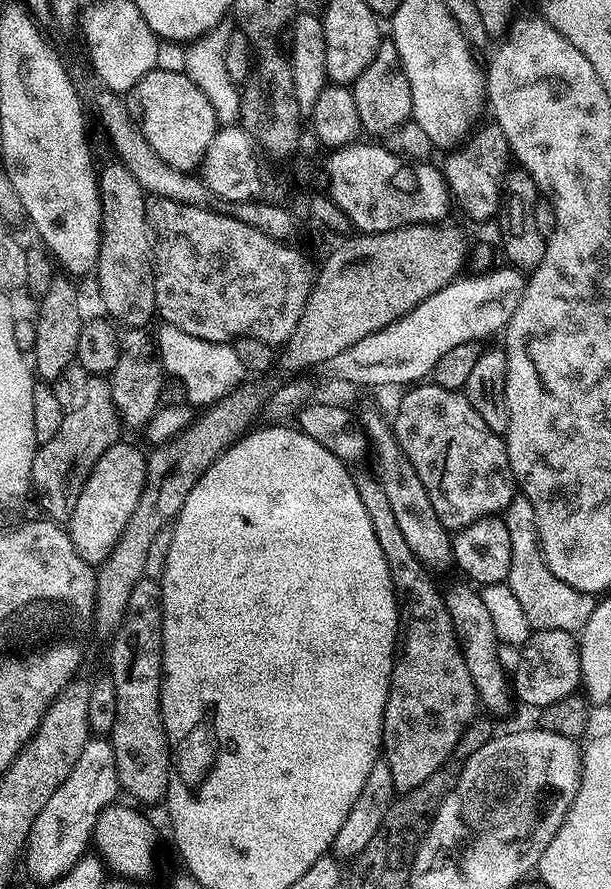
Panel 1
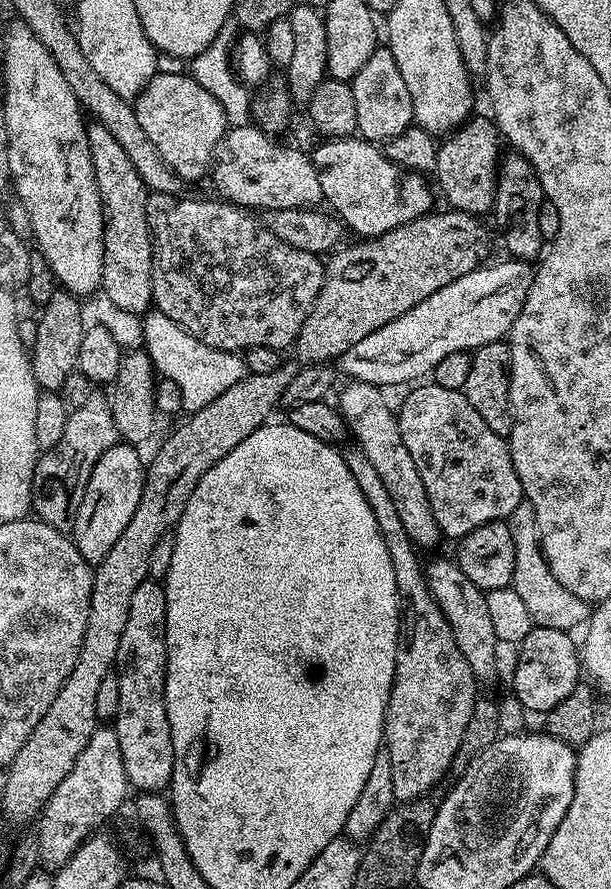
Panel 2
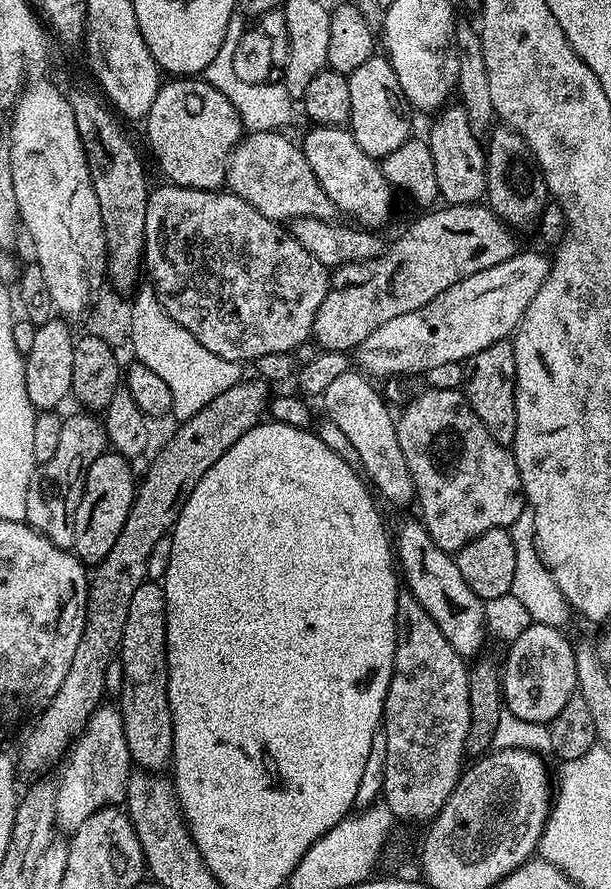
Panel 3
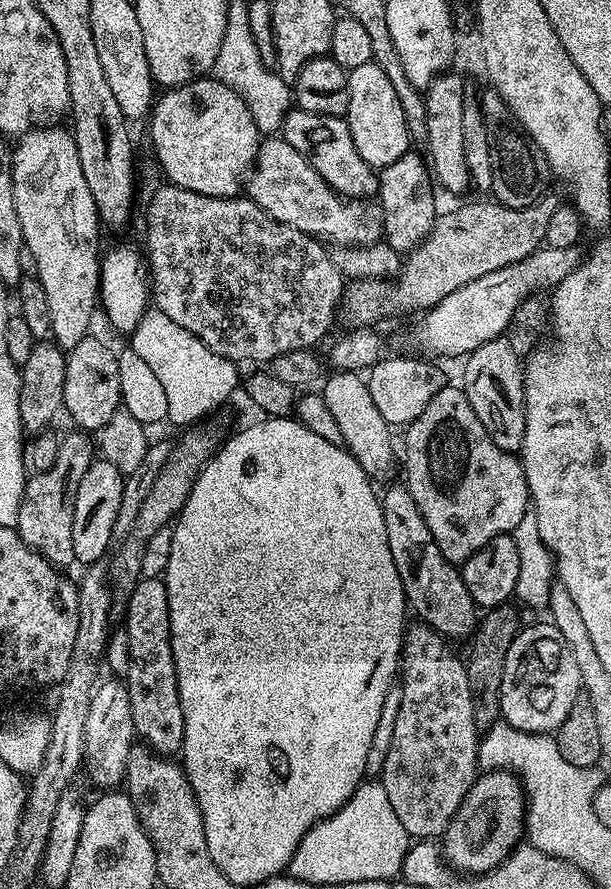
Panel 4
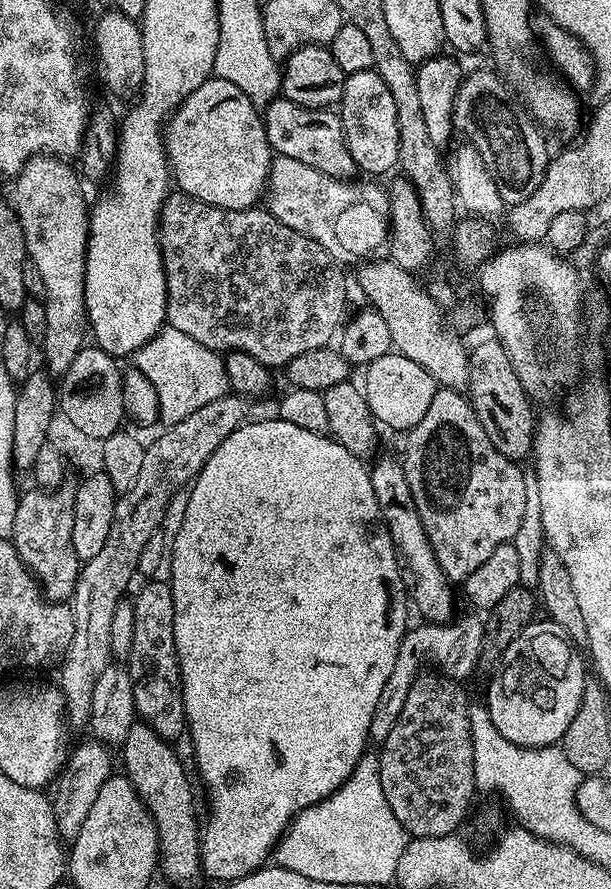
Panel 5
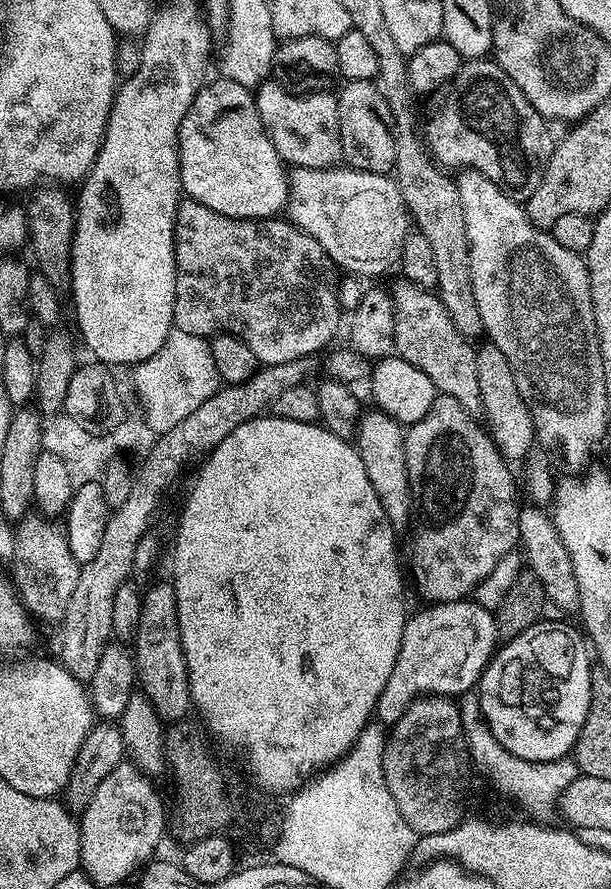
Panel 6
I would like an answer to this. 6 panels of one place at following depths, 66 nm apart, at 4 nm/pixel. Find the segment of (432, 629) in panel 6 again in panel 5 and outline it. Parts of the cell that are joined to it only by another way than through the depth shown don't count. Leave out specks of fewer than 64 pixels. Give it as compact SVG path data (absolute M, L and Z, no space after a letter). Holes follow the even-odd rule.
M476 616L459 620L446 624L420 622L417 628L416 625L409 627L404 633L398 646L398 658L394 658L394 670L390 670L390 678L386 678L386 686L382 686L378 706L374 706L374 718L370 718L368 735L373 745L383 744L390 730L394 730L394 722L398 722L398 714L402 714L406 694L410 694L410 686L421 675L423 664L437 664L441 673L461 682L467 681L472 671L477 671L484 641L484 620Z

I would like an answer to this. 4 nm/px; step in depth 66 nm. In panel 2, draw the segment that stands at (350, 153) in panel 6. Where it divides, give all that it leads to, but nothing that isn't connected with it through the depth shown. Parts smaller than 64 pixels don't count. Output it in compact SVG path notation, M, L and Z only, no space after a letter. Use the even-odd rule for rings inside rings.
M387 46L376 47L374 54L366 58L366 66L358 70L358 74L350 83L358 109L356 130L363 139L383 142L402 134L402 130L413 127L410 90L406 90L402 70L398 70L398 62L394 62L394 54Z

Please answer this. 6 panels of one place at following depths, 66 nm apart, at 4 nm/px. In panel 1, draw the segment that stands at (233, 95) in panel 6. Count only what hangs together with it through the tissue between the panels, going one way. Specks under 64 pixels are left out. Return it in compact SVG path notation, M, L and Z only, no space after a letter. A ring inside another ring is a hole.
M163 66L153 68L134 82L126 93L126 103L134 123L140 127L146 142L150 142L154 154L158 154L162 162L189 174L199 169L206 146L214 138L218 125L206 94L202 94L202 90L198 90L183 71L167 72Z

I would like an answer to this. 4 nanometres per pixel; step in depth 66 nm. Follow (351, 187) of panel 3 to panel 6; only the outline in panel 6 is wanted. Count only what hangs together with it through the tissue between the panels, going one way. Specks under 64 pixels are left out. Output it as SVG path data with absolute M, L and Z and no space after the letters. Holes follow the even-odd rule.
M265 82L255 89L258 118L268 129L281 161L288 166L335 168L342 160L339 99L331 91L297 94L287 92L280 84Z

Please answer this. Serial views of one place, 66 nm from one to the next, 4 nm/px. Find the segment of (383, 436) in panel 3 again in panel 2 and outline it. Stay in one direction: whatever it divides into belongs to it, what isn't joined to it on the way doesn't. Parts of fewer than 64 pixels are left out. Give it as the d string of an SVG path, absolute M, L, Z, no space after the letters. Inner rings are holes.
M351 379L345 384L338 401L340 417L350 436L357 440L353 441L360 451L370 458L370 466L374 466L378 478L386 485L386 491L394 501L394 510L398 510L398 518L402 518L402 526L406 526L406 534L420 550L441 543L440 527L434 522L426 486L422 486L422 474L418 474L418 466L414 466L414 458L410 458L410 450L406 450L406 442L402 442L397 413L386 406L379 387Z

